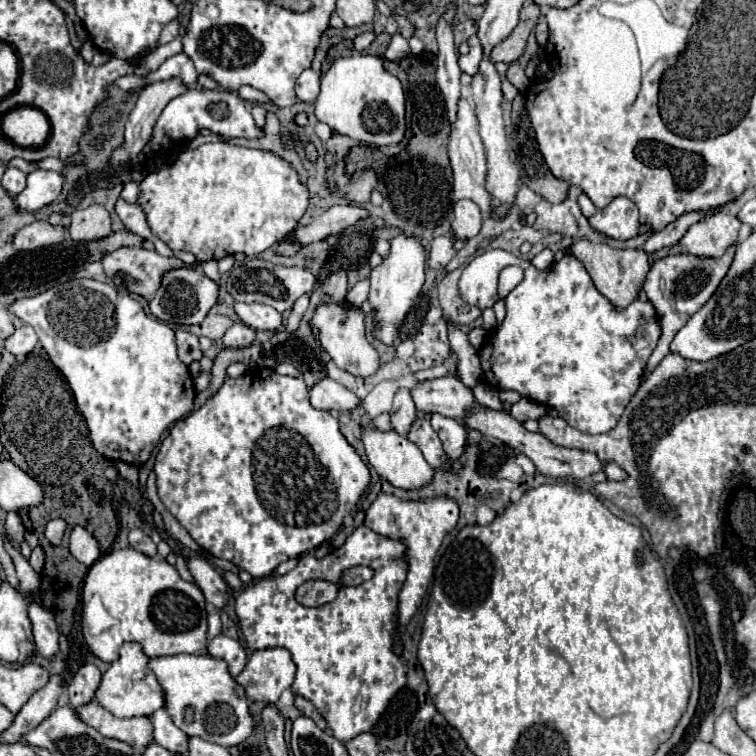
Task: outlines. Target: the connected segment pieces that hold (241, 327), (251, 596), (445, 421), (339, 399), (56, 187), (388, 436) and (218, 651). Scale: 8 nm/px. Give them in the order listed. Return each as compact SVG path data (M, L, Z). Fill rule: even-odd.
M238 322L224 334L222 340L224 340L226 348L246 348L256 340L256 330Z
M366 526L354 530L354 534L344 542L342 548L334 550L324 558L314 558L312 554L304 554L294 570L280 578L258 578L250 586L246 586L236 598L236 614L240 620L240 628L246 636L250 650L274 648L282 646L292 652L294 664L298 668L298 676L292 684L292 694L302 694L308 698L322 718L328 722L328 728L334 732L334 738L340 742L348 742L358 734L368 732L386 710L390 698L406 684L408 664L402 656L394 654L394 630L398 626L398 592L406 580L406 562L402 560L406 546L398 540L384 538L372 532ZM352 566L370 566L374 568L374 578L360 586L340 586L338 596L322 604L318 608L306 608L296 602L294 594L298 582L306 580L328 580L340 582L342 572Z
M436 412L432 414L430 422L432 422L432 428L438 432L438 436L442 440L446 454L452 460L460 458L464 454L464 446L466 446L466 430L464 430L464 426L458 420L440 416Z
M322 378L316 382L310 390L310 404L318 410L328 410L328 412L344 412L352 410L360 404L358 396L354 396L348 388L338 384L332 378Z
M34 170L26 178L26 188L14 198L16 210L24 210L36 214L44 206L52 204L62 190L62 174L60 172L46 172Z
M372 428L372 430L364 430L362 442L368 454L368 462L374 466L378 476L388 480L392 486L402 488L402 490L418 490L432 482L434 468L424 460L420 448L414 442L410 442L406 436L400 436L394 430L382 432L382 430Z
M220 634L220 636L216 636L216 638L212 638L208 642L208 654L214 656L214 658L226 660L230 664L230 674L234 678L244 670L244 666L248 662L248 656L246 656L244 646L238 640L228 638L224 634Z

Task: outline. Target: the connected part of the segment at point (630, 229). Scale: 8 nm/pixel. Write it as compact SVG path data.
M618 196L606 208L588 218L594 230L616 240L630 240L638 234L638 208L632 200Z

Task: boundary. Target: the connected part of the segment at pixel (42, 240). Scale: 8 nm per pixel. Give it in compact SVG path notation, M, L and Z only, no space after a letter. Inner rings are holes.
M36 220L30 226L24 226L16 236L14 236L14 246L20 250L36 250L36 248L44 248L48 244L58 244L60 240L64 240L66 234L66 226L54 226L50 222L44 220Z

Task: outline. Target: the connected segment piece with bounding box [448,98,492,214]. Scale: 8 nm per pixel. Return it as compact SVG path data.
M466 98L458 100L458 114L456 114L456 122L450 134L450 142L448 142L448 156L450 156L450 166L454 170L454 200L462 200L462 198L470 198L474 200L484 214L490 214L492 208L492 198L486 192L486 156L484 156L484 146L478 134L478 124L476 124L476 116L472 106L468 104Z

